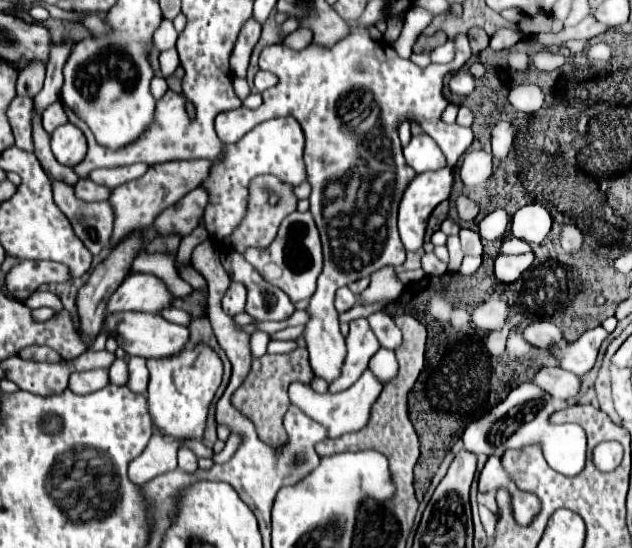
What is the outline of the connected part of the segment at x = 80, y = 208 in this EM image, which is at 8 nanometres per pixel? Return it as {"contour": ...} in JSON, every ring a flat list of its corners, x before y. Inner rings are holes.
{"contour":[[52,181,54,201,70,219,78,239,98,255,102,249,110,247,110,233,114,229,114,209,108,201,86,203,74,195,74,189,62,181]]}

